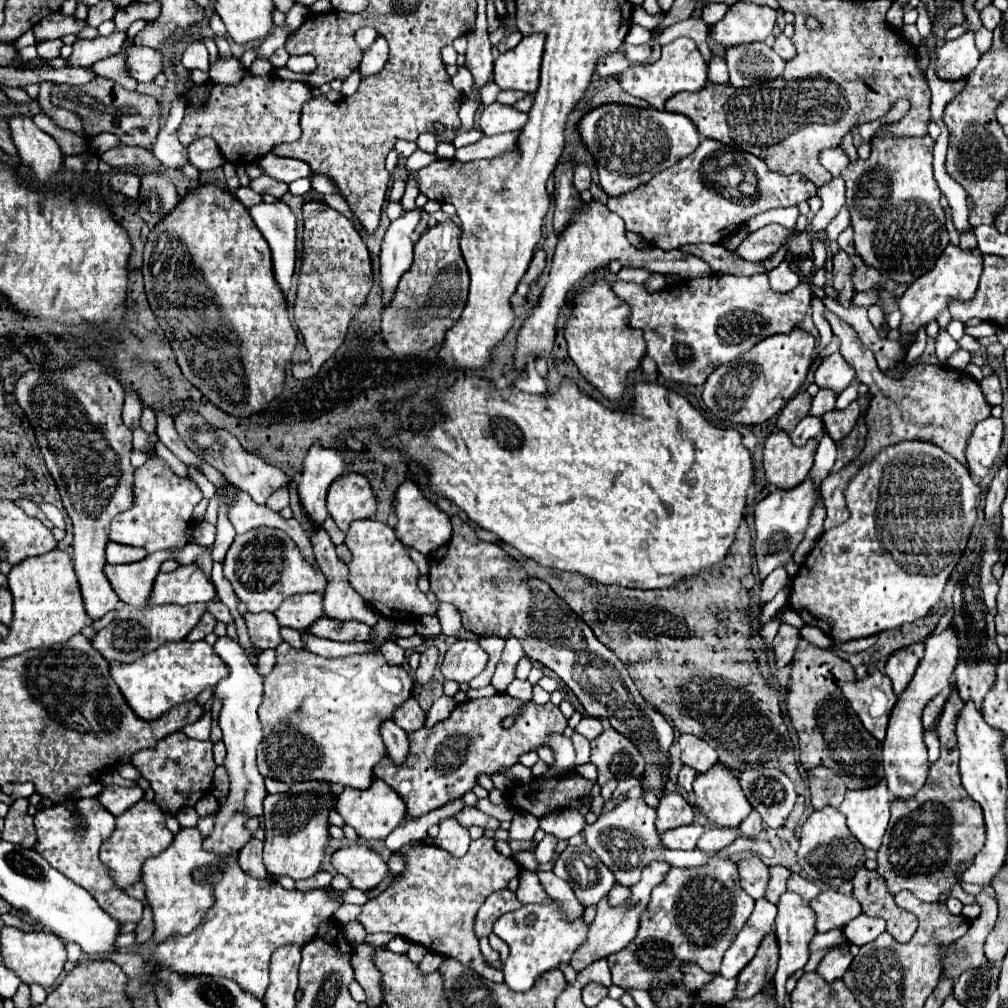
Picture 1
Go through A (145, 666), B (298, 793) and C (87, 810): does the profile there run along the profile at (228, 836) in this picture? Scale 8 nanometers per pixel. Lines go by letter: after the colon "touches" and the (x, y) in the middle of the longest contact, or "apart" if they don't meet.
A: touches (223, 663)
B: touches (262, 805)
C: apart

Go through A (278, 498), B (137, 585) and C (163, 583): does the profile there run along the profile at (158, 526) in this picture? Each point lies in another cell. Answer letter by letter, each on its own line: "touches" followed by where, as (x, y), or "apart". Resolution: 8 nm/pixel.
A: apart
B: touches (168, 549)
C: apart

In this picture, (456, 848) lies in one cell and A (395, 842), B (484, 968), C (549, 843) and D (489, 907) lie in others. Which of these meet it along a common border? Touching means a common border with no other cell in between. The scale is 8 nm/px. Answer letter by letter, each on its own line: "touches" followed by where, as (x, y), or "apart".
A: touches (445, 817)
B: touches (452, 854)
C: apart
D: apart

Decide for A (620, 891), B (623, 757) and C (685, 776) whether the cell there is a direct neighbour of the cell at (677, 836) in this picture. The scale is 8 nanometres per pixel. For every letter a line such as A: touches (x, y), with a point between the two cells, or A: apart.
A: apart
B: apart
C: apart

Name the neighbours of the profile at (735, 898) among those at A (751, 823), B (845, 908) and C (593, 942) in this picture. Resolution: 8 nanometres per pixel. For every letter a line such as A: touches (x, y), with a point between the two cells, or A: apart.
A: apart
B: apart
C: touches (642, 915)

